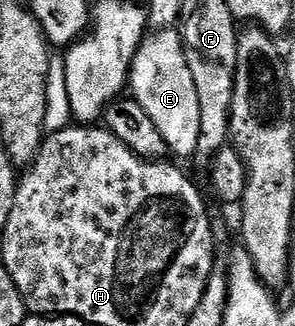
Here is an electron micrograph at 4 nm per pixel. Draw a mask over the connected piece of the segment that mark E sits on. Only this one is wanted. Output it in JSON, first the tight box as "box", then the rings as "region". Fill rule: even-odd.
{"box":[128,27,199,158],"region":[[[173,27],[154,32],[152,36],[137,48],[133,67],[129,71],[128,88],[131,93],[133,89],[132,96],[143,107],[143,111],[151,115],[151,123],[159,127],[159,135],[163,135],[169,153],[192,158],[199,143],[199,95],[195,91],[195,79],[191,79],[191,67],[187,67],[185,43],[182,34]]]}

